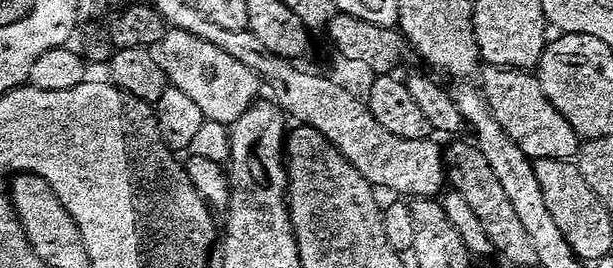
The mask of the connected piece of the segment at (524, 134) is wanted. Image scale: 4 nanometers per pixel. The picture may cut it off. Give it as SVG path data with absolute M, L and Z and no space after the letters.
M486 65L481 70L482 85L480 92L490 107L490 114L500 123L500 127L524 151L524 155L531 159L539 157L561 157L570 159L578 152L580 138L578 133L548 103L548 95L540 87L537 76L525 69L506 69L503 65Z

